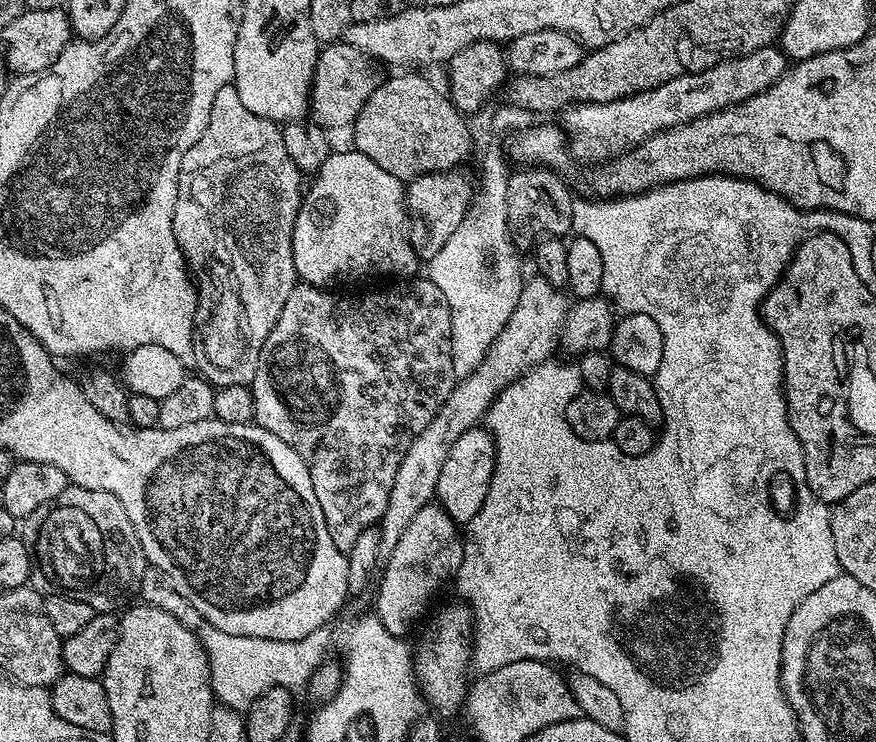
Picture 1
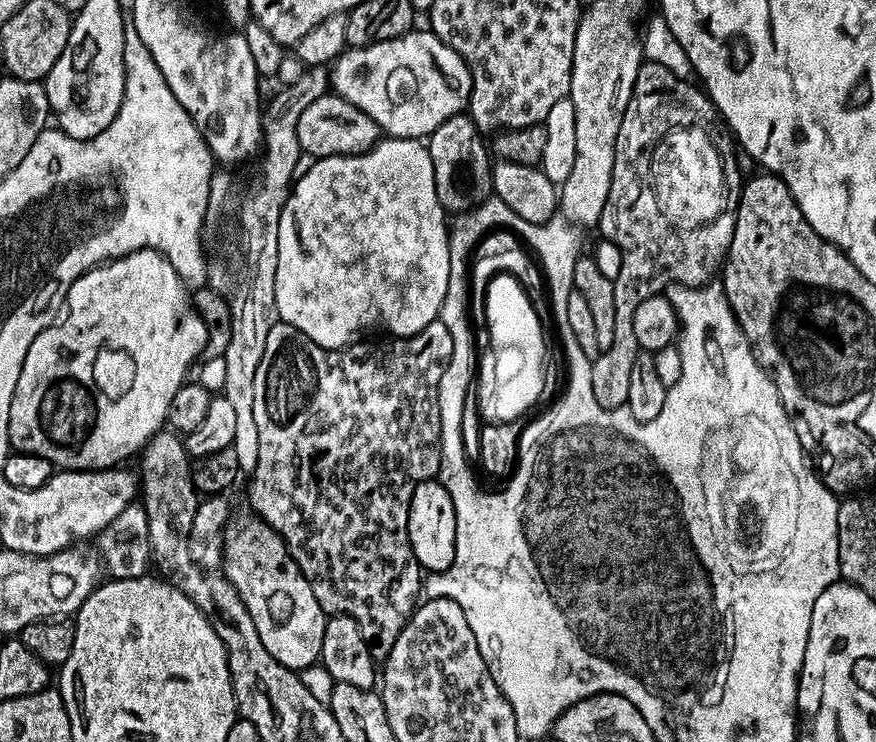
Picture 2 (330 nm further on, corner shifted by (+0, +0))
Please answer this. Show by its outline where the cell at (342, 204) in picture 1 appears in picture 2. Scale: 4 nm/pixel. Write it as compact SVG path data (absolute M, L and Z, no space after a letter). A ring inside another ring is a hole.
M381 139L368 152L359 156L322 156L311 161L308 169L295 177L282 206L282 218L278 218L278 270L274 274L274 302L279 323L302 330L310 342L323 348L346 348L357 343L359 332L381 328L389 337L413 336L430 322L438 319L442 310L442 298L446 298L446 286L450 282L450 246L448 245L449 225L444 224L446 213L438 202L438 190L434 190L434 162L430 162L427 143L420 140Z

